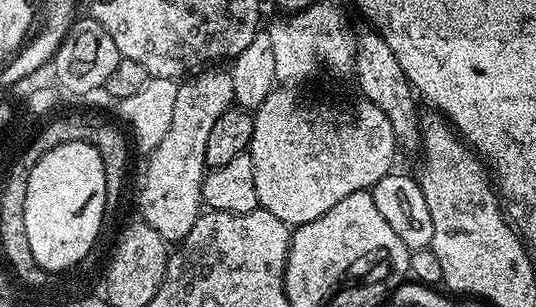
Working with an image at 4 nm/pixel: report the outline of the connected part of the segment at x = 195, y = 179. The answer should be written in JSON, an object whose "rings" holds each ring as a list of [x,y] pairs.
{"rings":[[[199,70],[190,78],[179,84],[177,99],[173,101],[173,122],[169,122],[169,130],[165,138],[157,147],[150,149],[147,160],[147,169],[143,172],[143,185],[139,188],[139,212],[142,223],[153,226],[157,234],[168,242],[181,242],[193,230],[193,222],[197,222],[199,213],[204,207],[203,177],[205,175],[205,142],[209,142],[209,133],[213,131],[213,122],[225,114],[225,110],[232,107],[235,95],[233,94],[233,78],[230,71],[211,72],[215,70]]]}

